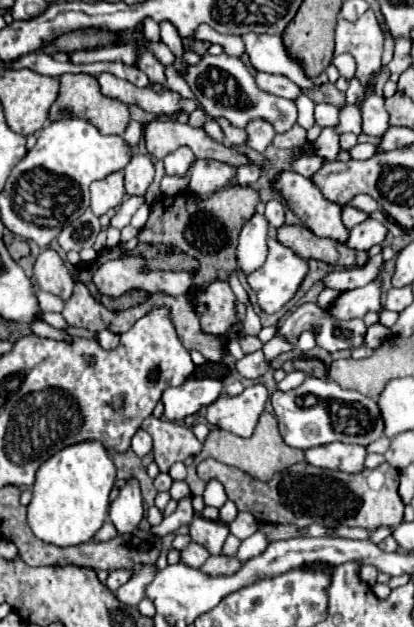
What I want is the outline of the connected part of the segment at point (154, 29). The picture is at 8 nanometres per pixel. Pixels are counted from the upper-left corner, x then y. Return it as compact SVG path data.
M144 19L144 35L150 41L160 41L160 25L154 19Z

